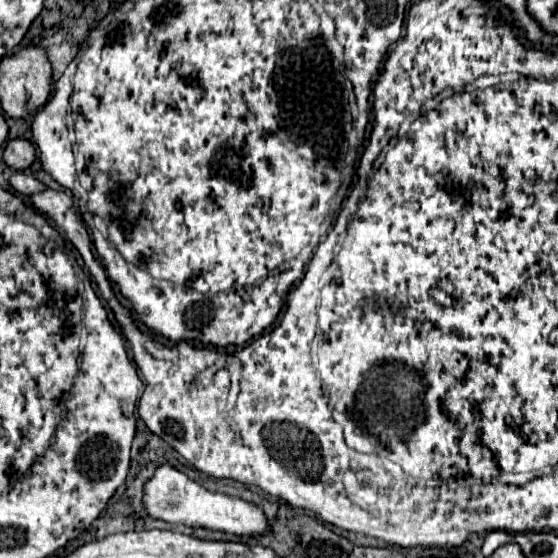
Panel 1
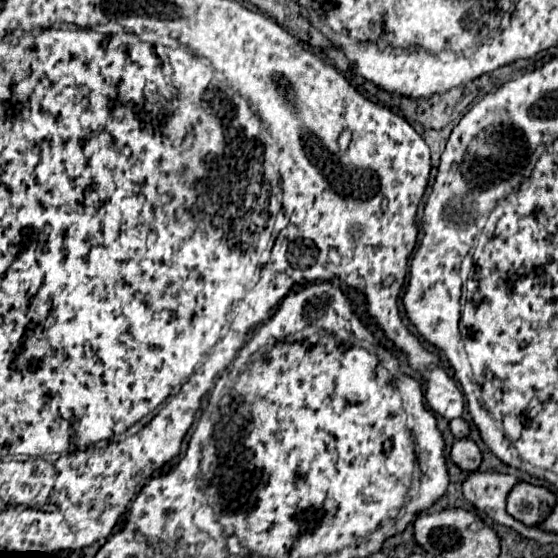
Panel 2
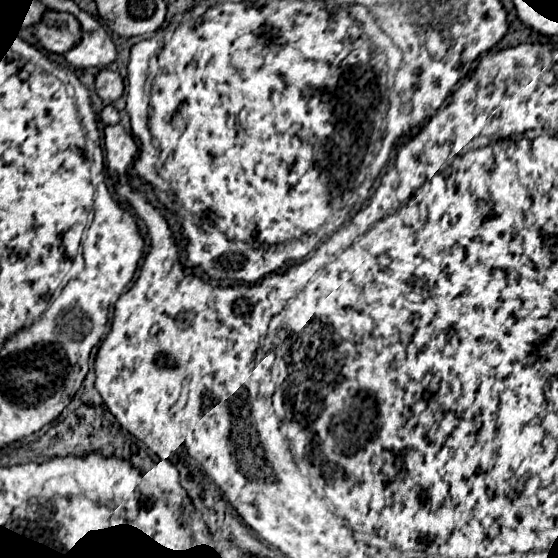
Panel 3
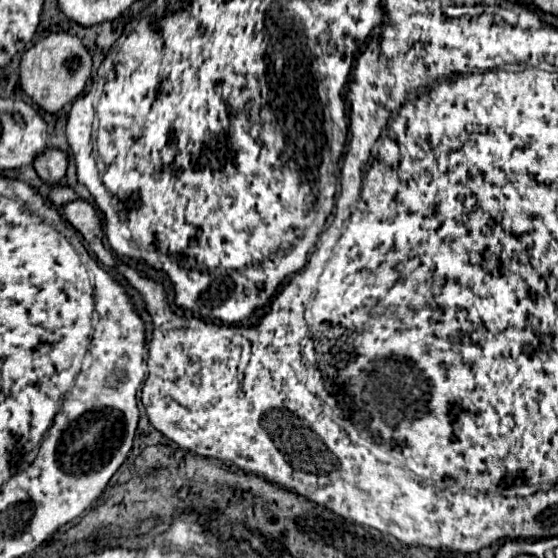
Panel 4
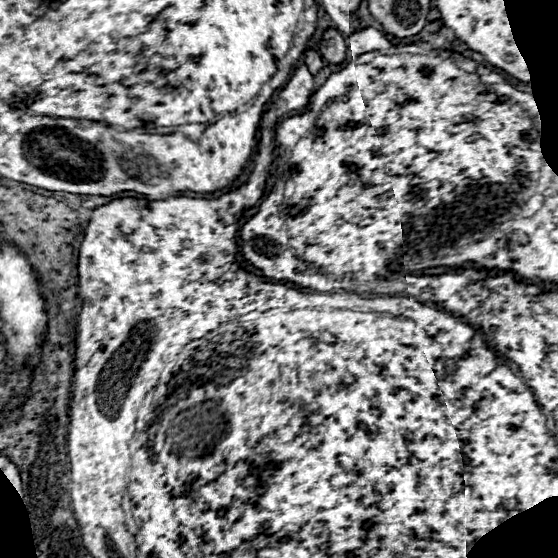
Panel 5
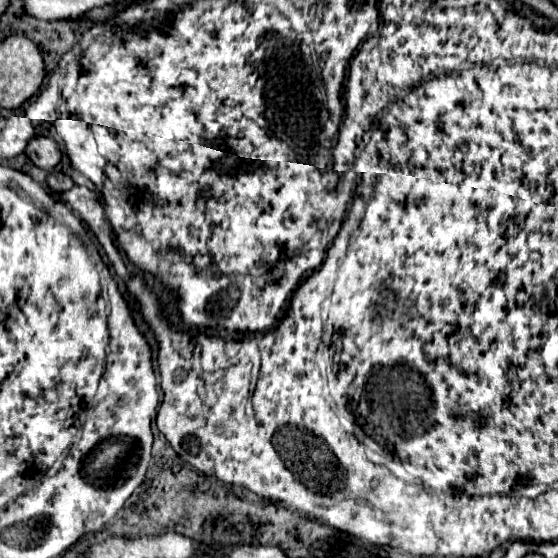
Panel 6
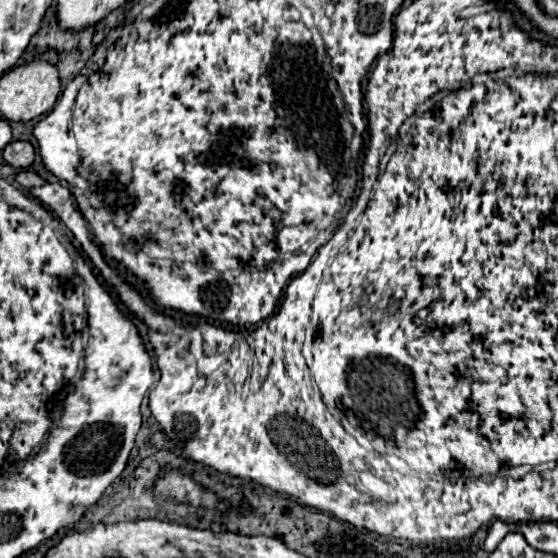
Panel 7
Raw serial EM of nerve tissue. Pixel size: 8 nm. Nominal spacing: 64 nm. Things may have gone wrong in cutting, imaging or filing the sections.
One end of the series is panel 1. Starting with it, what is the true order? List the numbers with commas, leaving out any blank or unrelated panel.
1, 7, 6, 4, 5, 3, 2

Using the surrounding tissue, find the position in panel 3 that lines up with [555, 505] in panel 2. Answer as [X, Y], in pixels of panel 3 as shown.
[44, 26]

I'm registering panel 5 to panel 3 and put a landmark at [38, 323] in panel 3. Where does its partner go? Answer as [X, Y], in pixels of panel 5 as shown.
[115, 133]

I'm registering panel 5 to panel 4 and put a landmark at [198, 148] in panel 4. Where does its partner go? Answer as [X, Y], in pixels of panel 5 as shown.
[373, 180]

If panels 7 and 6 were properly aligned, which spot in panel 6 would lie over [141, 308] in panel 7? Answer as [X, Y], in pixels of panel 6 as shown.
[149, 332]

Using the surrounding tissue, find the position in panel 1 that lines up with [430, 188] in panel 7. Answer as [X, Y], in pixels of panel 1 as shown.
[427, 182]

